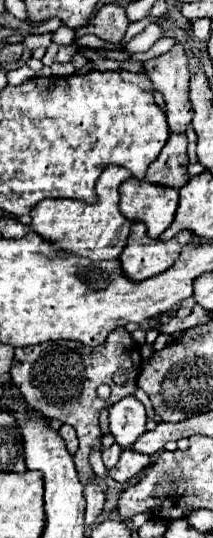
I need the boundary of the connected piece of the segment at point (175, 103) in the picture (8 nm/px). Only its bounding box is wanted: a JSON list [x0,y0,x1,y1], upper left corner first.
[142,44,192,132]

